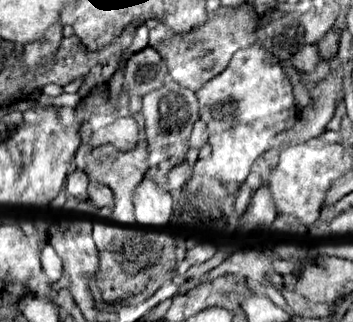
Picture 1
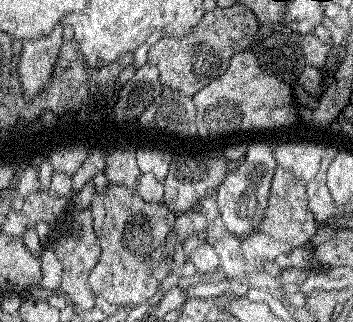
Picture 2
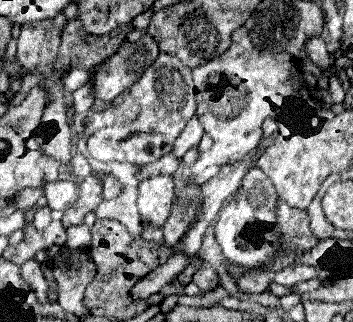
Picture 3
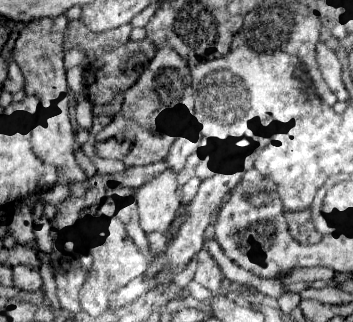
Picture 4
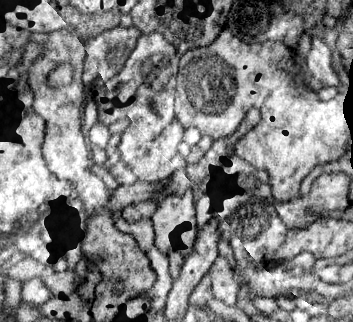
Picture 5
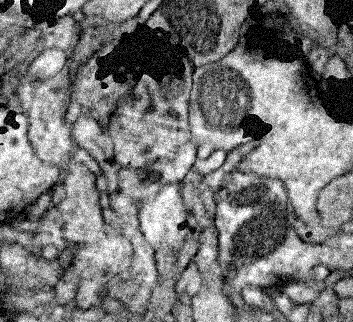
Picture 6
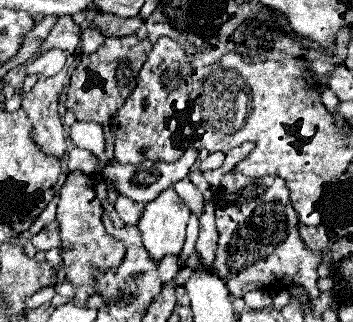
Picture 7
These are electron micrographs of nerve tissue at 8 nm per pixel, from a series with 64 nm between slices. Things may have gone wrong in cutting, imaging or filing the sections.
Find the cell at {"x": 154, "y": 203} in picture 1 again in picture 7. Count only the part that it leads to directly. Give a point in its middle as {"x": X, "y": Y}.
{"x": 162, "y": 228}

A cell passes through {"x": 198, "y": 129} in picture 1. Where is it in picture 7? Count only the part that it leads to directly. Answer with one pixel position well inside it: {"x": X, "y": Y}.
{"x": 143, "y": 183}

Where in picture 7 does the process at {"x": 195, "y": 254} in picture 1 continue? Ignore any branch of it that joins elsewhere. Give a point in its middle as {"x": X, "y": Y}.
{"x": 206, "y": 245}

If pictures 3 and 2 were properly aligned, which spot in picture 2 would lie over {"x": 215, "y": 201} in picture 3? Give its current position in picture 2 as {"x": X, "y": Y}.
{"x": 216, "y": 168}

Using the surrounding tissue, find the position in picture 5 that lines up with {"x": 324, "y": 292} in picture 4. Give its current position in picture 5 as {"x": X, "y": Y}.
{"x": 310, "y": 279}

